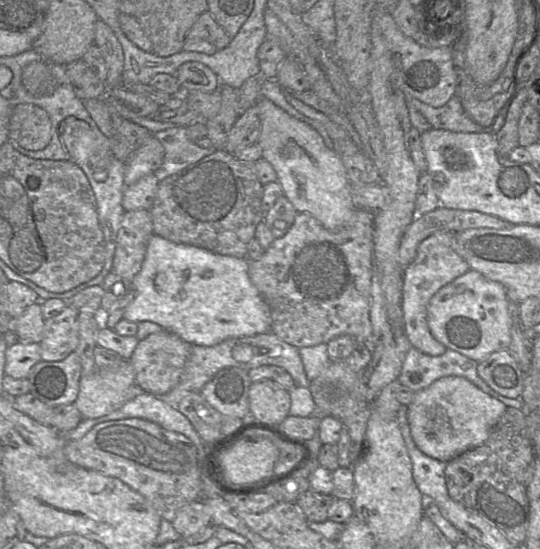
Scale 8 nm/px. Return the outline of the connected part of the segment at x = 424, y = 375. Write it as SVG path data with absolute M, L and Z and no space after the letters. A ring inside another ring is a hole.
M411 348L406 354L397 380L411 390L420 391L443 377L460 376L471 381L485 393L499 399L506 407L522 408L524 403L522 395L511 399L495 392L478 375L478 363L451 349L447 349L439 356L430 356L416 348Z

